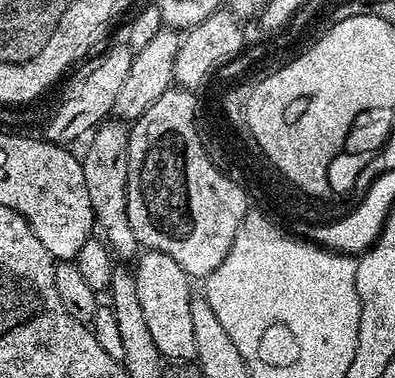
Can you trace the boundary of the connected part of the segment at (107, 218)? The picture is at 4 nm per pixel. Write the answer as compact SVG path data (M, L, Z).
M105 121L97 126L91 137L87 139L87 142L89 141L88 151L82 154L86 192L90 192L90 204L96 217L95 229L98 231L99 237L107 242L113 255L120 260L135 259L141 249L140 241L134 236L134 228L130 228L130 216L126 212L128 132L129 127L123 121Z

